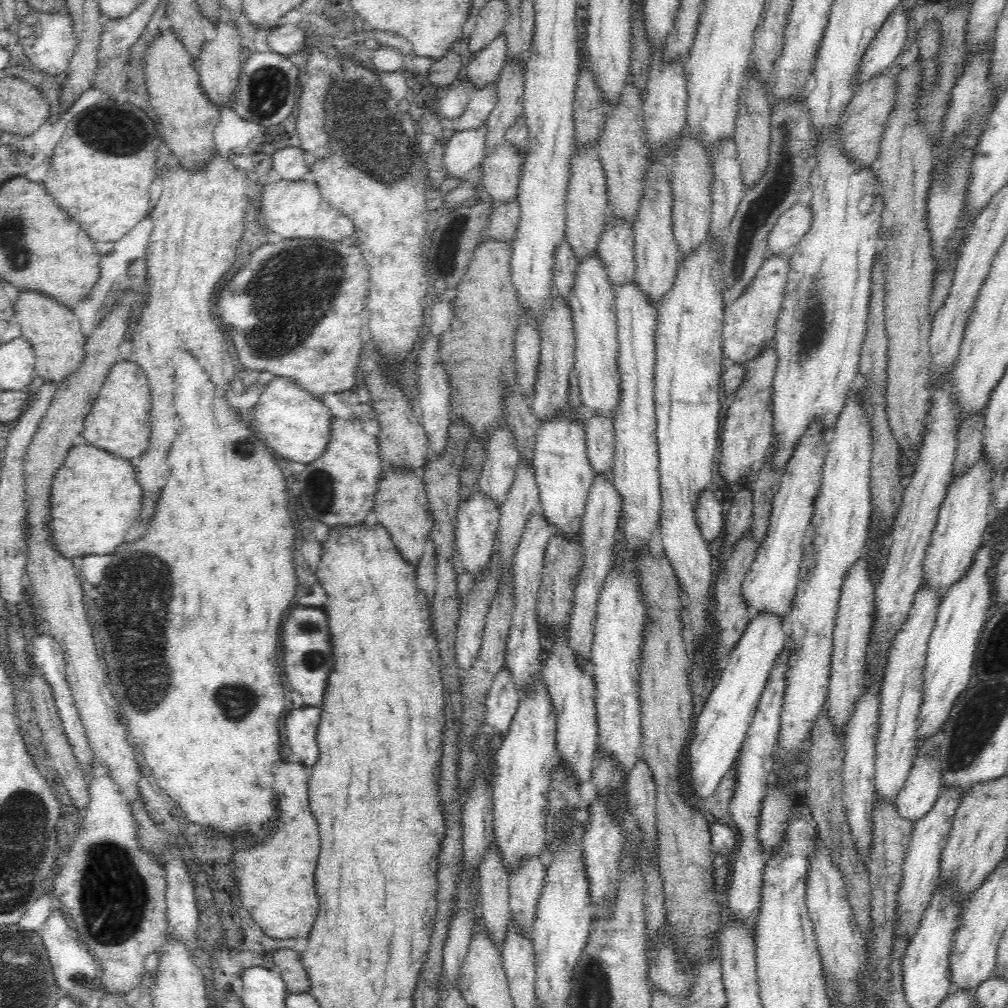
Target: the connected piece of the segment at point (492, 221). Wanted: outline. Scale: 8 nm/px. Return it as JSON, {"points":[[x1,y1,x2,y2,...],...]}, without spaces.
{"points":[[517,197,508,203,495,203,488,218,488,234,498,240,512,241,516,234,520,216,519,205]]}

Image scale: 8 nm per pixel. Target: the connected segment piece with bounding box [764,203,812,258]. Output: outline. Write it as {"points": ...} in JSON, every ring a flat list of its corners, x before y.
{"points":[[797,203,778,218,766,238,765,258,789,253,800,242,800,238,810,228,810,218,812,218,810,210,810,206]]}

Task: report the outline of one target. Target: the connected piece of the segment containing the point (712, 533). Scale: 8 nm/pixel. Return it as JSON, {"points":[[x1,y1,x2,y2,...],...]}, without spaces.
{"points":[[711,485,698,492,694,519,704,539,710,541,722,538,725,520,722,515,722,506,712,493]]}

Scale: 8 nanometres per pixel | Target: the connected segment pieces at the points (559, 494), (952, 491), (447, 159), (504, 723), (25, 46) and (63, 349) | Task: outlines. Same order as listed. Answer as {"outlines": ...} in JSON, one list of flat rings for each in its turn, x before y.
{"outlines":[[[569,400,552,416,544,416,544,420,539,421,532,463,543,515,557,530,563,530,568,537,574,537,581,530,584,504,595,472,588,458,584,424]],[[986,457,966,471,960,478,951,482,931,535,930,545,923,561,921,588,930,589,939,596,939,604,946,598,950,588,954,588,968,574,974,564,978,550,986,544,984,537,989,528,986,507,992,494,992,471,986,465]],[[483,123,474,129,454,131,449,139,445,139,445,153,443,154,443,166,449,176,460,178,474,166,480,165,486,154,486,137,488,135,488,124]],[[502,664,496,673,486,697,485,725,487,729,505,736,516,712,520,692,516,689,516,681,507,666]],[[64,6,56,12,36,12,32,16,19,18,19,40,26,58,30,59,35,72,46,76,64,75,70,58,73,56,75,32,69,9]],[[29,288,19,290,12,309,13,320,20,325,21,336,32,346,34,352,34,376,55,380,58,384,64,381,80,366,84,358,84,345,87,340,82,332,80,319,68,305]]]}

